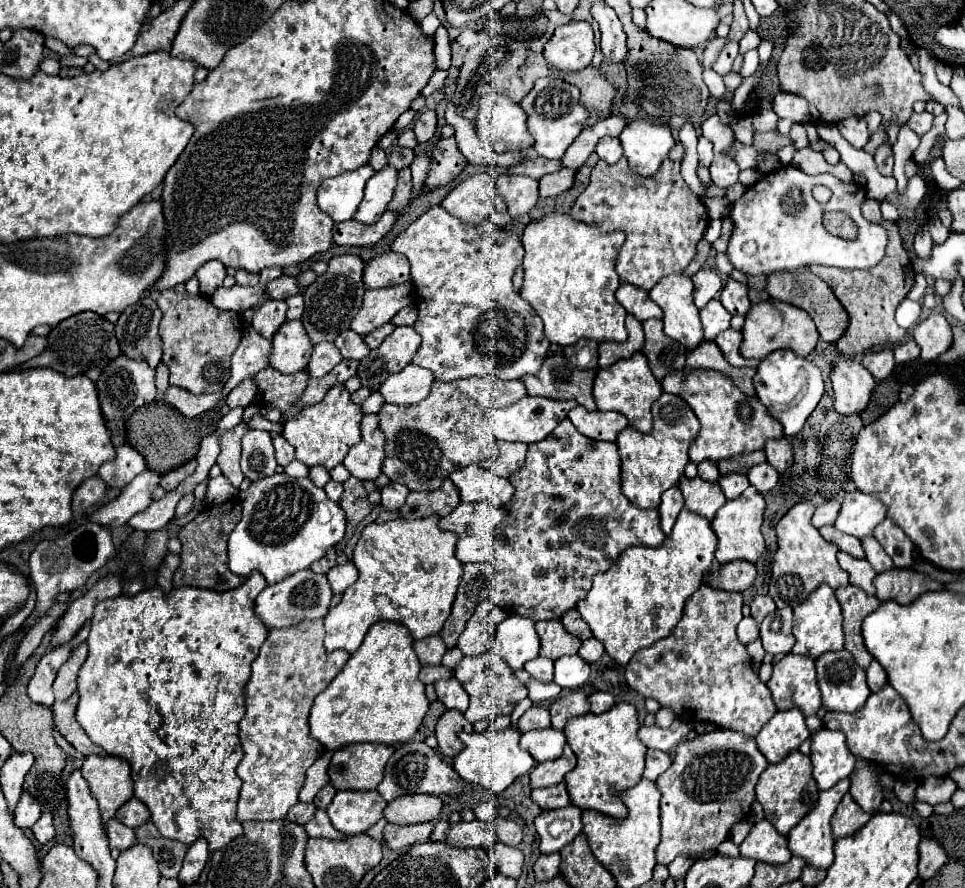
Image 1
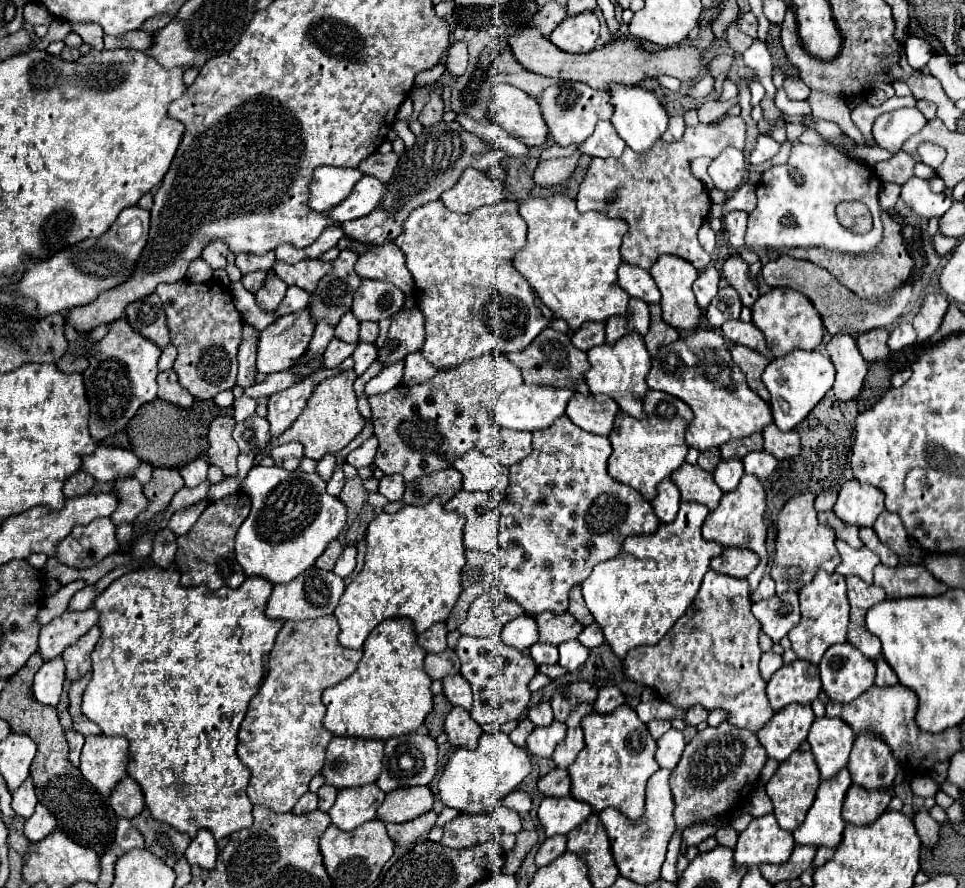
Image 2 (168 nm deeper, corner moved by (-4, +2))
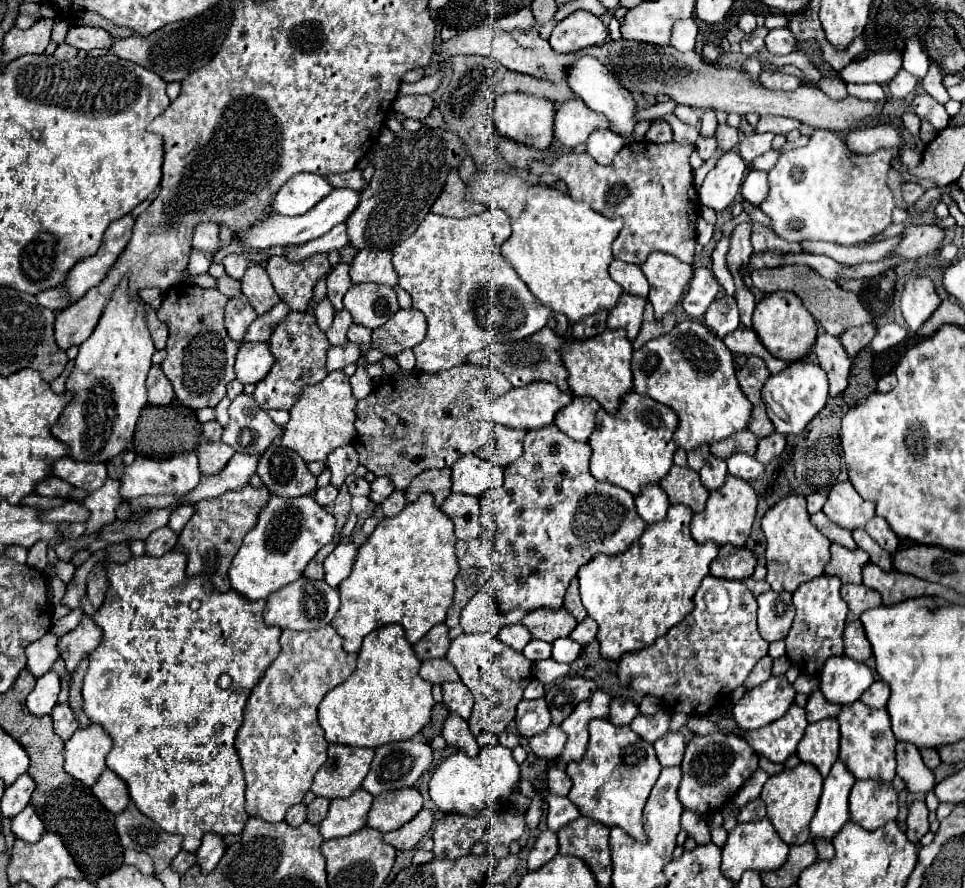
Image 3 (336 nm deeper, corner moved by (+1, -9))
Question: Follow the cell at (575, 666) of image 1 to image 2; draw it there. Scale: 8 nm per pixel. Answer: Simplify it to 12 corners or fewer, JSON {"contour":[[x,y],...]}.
{"contour":[[577,639],[559,645],[559,665],[575,671],[589,657]]}

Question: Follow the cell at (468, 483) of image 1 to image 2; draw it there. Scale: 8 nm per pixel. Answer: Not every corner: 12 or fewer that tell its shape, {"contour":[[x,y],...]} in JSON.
{"contour":[[477,449],[453,467],[465,491],[503,491],[509,469]]}

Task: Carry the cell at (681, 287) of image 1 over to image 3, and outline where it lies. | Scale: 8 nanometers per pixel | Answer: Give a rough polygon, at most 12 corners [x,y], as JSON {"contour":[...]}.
{"contour":[[652,252],[642,264],[656,320],[680,304],[694,268]]}

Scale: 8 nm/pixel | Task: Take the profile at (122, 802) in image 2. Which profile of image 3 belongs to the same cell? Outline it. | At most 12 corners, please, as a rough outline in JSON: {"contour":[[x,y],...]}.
{"contour":[[102,772],[92,792],[112,814],[130,802],[126,784]]}

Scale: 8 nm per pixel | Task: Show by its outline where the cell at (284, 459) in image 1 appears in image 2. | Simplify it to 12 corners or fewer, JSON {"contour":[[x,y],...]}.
{"contour":[[301,443],[271,451],[277,467],[295,471],[303,459]]}

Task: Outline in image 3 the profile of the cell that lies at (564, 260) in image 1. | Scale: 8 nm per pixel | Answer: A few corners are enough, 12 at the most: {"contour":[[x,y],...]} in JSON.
{"contour":[[494,168],[468,200],[512,222],[504,260],[572,324],[618,304],[622,220]]}

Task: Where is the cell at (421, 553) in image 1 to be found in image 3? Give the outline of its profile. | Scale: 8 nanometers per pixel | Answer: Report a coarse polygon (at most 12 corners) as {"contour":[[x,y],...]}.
{"contour":[[422,494],[382,518],[338,586],[344,652],[446,620],[452,520]]}

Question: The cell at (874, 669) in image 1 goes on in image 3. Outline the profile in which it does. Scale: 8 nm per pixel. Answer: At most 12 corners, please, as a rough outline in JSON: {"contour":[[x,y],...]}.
{"contour":[[876,680],[860,700],[868,708],[886,708],[890,688]]}

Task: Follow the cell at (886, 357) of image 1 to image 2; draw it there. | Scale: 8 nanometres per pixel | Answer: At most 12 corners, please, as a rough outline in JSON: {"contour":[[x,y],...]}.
{"contour":[[883,327],[857,335],[863,359],[869,363],[889,355]]}

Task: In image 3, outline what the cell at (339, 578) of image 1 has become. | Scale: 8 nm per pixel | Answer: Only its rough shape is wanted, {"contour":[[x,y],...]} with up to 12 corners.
{"contour":[[338,544],[324,560],[326,582],[340,586],[356,562],[356,546]]}

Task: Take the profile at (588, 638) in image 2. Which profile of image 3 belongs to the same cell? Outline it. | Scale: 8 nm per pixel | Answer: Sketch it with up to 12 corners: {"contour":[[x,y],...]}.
{"contour":[[592,618],[574,628],[570,638],[582,646],[596,640],[598,632]]}

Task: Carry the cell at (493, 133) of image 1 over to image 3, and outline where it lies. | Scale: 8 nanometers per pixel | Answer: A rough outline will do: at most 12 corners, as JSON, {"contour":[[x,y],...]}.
{"contour":[[526,94],[494,102],[498,132],[544,150],[552,144],[554,102]]}

